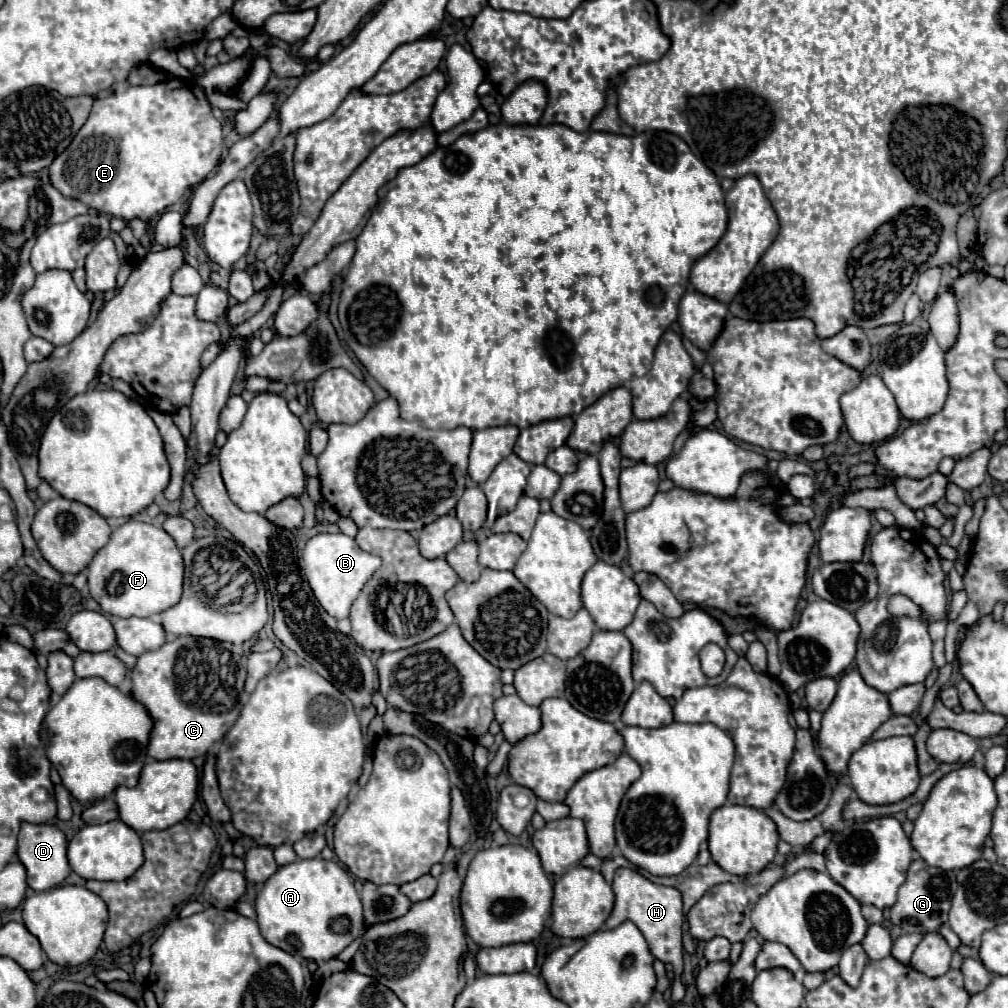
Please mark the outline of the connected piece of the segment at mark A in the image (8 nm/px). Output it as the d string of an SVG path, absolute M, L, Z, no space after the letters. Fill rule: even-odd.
M299 859L279 867L255 899L261 935L275 947L311 959L315 963L337 957L355 941L363 925L361 899L349 873L335 861Z

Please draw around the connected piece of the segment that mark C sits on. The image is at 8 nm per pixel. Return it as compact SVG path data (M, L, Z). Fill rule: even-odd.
M177 637L165 643L157 651L149 651L137 659L137 667L131 671L133 697L149 711L155 727L149 737L147 753L153 759L195 759L205 755L223 735L231 729L241 713L241 693L245 687L243 651L231 643L207 639L207 637Z

